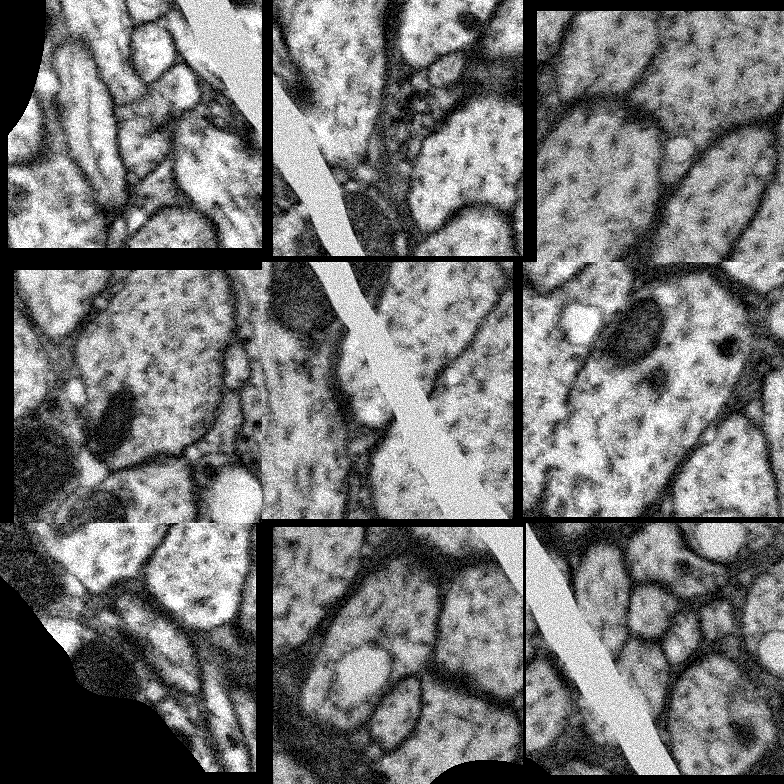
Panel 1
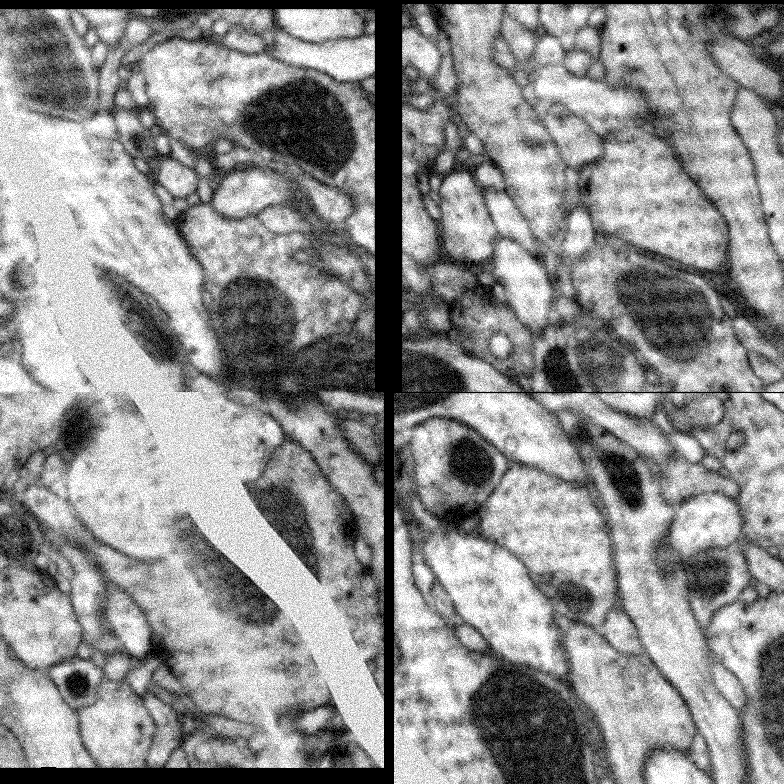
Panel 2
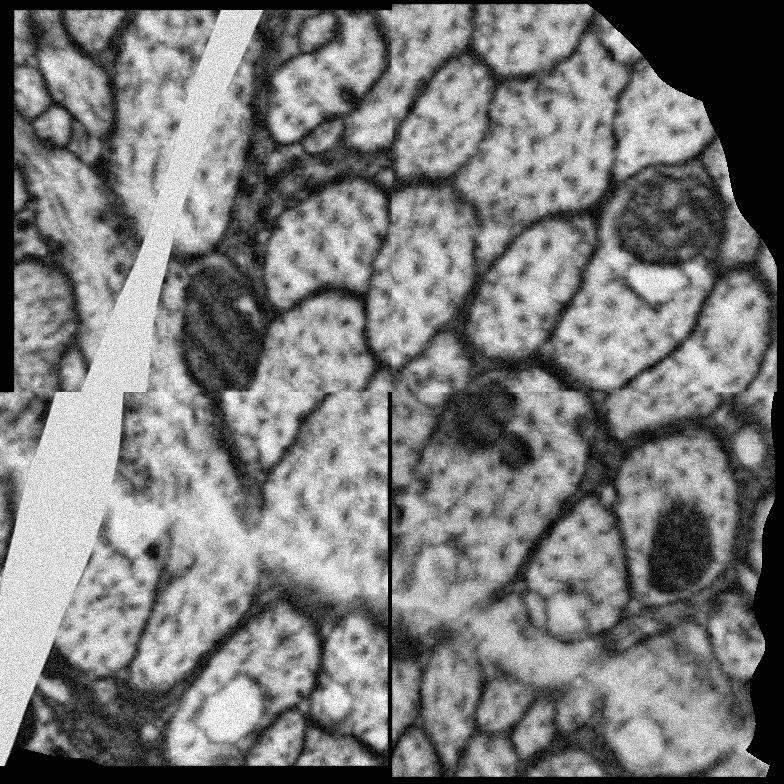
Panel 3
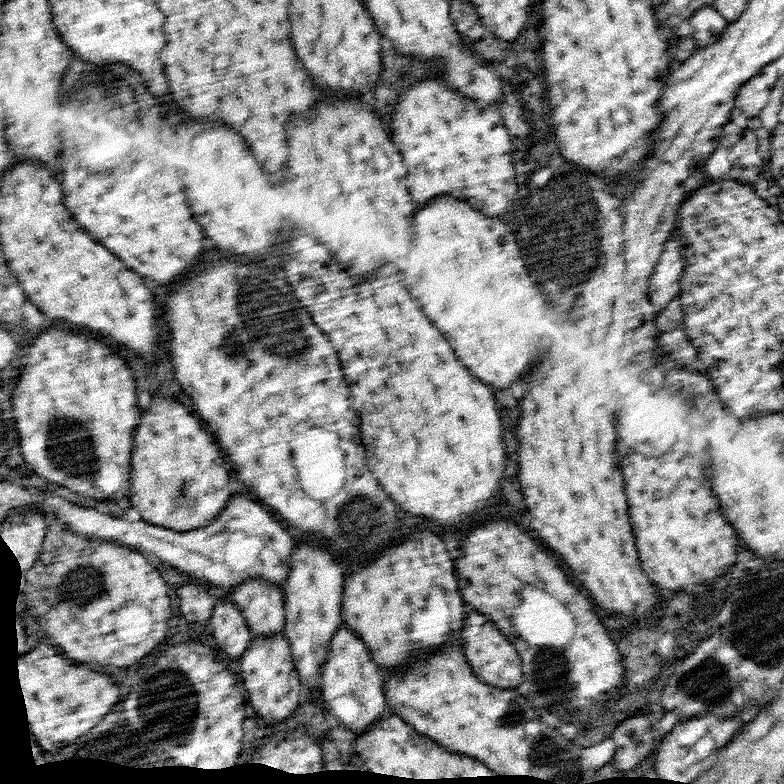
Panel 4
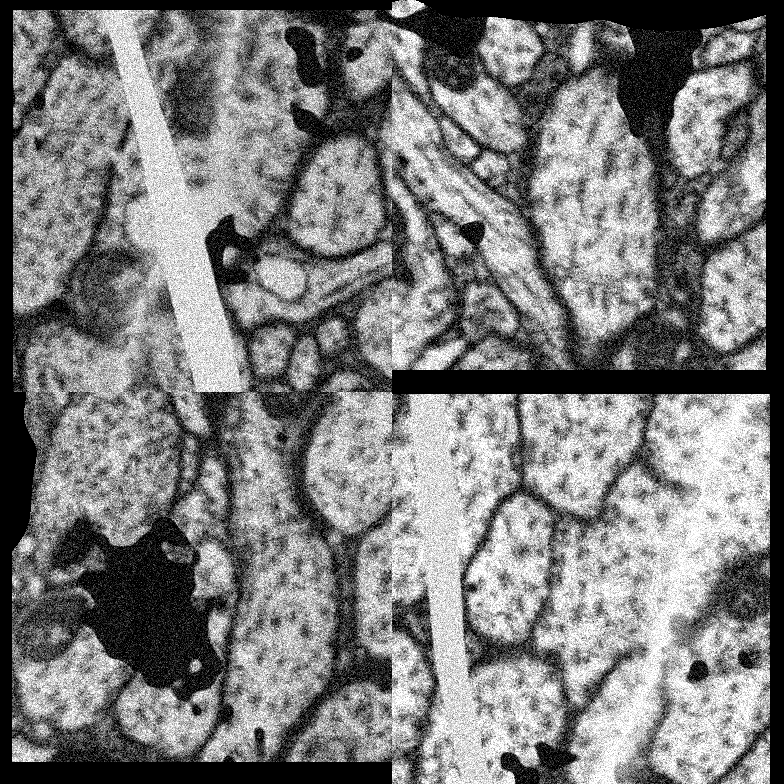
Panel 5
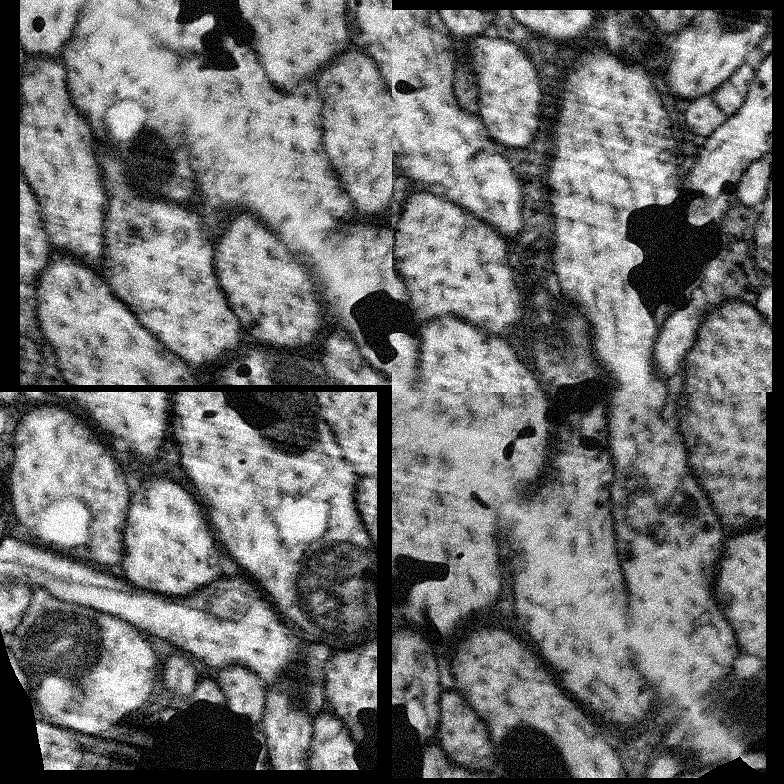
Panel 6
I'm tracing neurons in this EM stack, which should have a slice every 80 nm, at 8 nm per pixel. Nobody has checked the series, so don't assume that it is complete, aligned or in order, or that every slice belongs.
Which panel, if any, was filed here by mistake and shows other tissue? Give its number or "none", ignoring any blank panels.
2

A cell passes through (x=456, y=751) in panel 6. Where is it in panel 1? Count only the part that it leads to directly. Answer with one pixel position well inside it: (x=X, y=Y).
(x=398, y=714)

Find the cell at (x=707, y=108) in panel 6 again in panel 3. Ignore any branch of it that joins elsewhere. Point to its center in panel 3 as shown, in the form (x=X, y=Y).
(x=54, y=127)

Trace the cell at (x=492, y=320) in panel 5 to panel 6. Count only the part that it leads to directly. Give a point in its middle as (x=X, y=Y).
(x=729, y=273)

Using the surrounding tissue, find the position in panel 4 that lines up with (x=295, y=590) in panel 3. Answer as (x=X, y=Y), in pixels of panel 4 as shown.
(x=479, y=493)

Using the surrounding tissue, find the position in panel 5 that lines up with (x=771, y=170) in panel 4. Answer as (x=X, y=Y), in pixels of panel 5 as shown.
(x=453, y=321)

